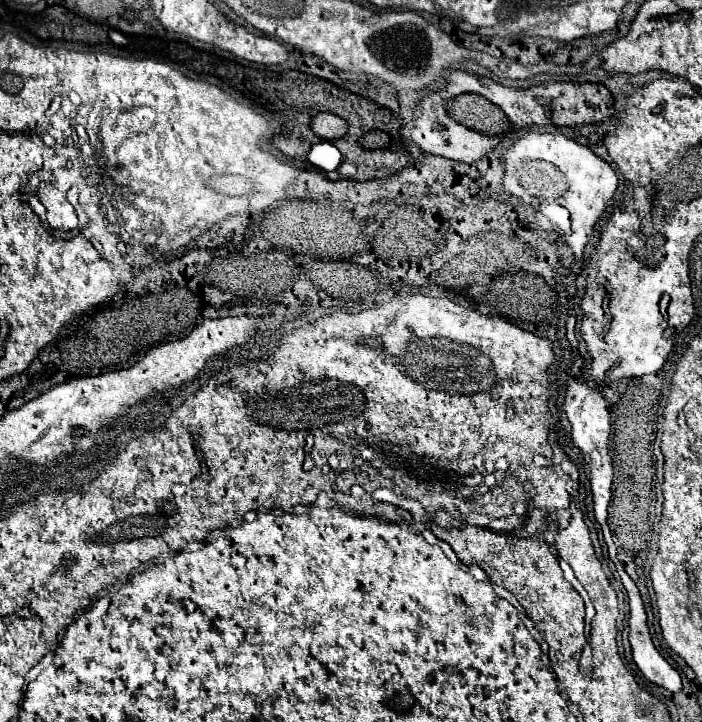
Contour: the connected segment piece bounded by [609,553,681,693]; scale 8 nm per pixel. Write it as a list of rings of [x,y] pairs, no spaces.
[[[609,553],[609,557],[611,557],[611,561],[613,561],[615,567],[617,567],[617,573],[619,573],[619,577],[621,577],[621,583],[623,583],[623,587],[625,587],[625,591],[627,591],[627,599],[629,599],[629,643],[631,643],[631,649],[633,649],[633,661],[637,663],[639,671],[641,671],[651,683],[655,683],[655,685],[671,691],[671,693],[677,693],[677,691],[681,689],[681,677],[679,677],[679,673],[661,657],[661,653],[655,649],[655,645],[653,645],[653,641],[651,641],[649,627],[647,627],[647,613],[645,613],[645,609],[643,609],[643,601],[641,601],[639,589],[637,589],[637,585],[633,583],[633,579],[625,573],[625,567],[623,567],[623,563],[617,559],[617,553]]]

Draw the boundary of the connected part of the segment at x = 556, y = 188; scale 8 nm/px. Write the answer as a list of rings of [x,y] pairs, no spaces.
[[[523,133],[521,139],[505,151],[503,185],[511,195],[521,197],[525,203],[533,205],[533,197],[541,197],[569,209],[575,237],[581,239],[581,245],[587,245],[619,185],[619,179],[607,161],[561,133]]]

